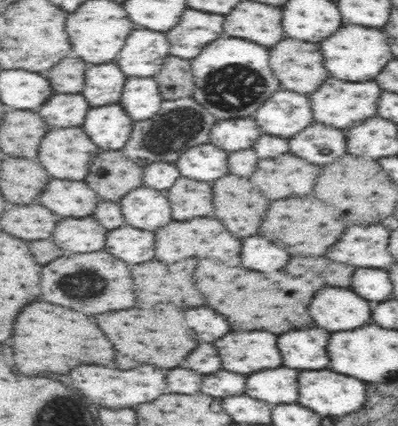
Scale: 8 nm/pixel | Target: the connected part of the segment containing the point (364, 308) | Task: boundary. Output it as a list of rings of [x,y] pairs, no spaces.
[[[322,288],[310,302],[310,314],[328,332],[356,330],[372,318],[370,304],[344,288]]]

